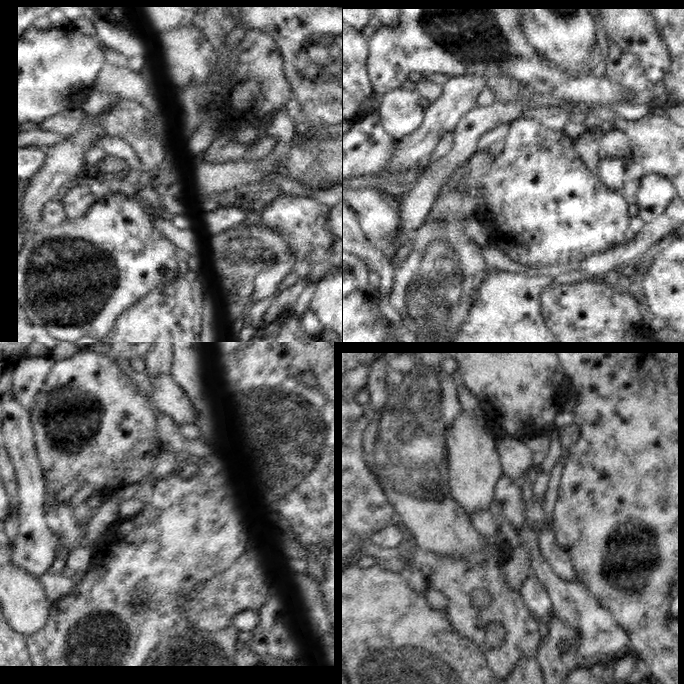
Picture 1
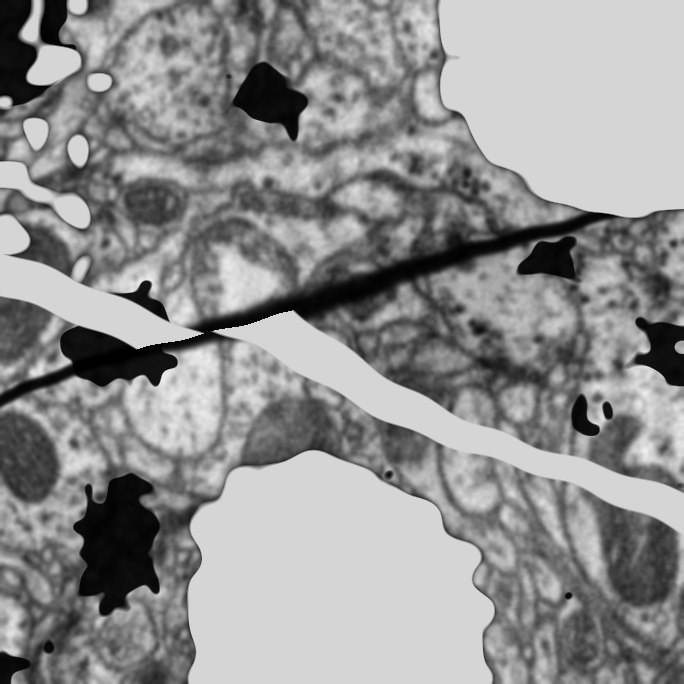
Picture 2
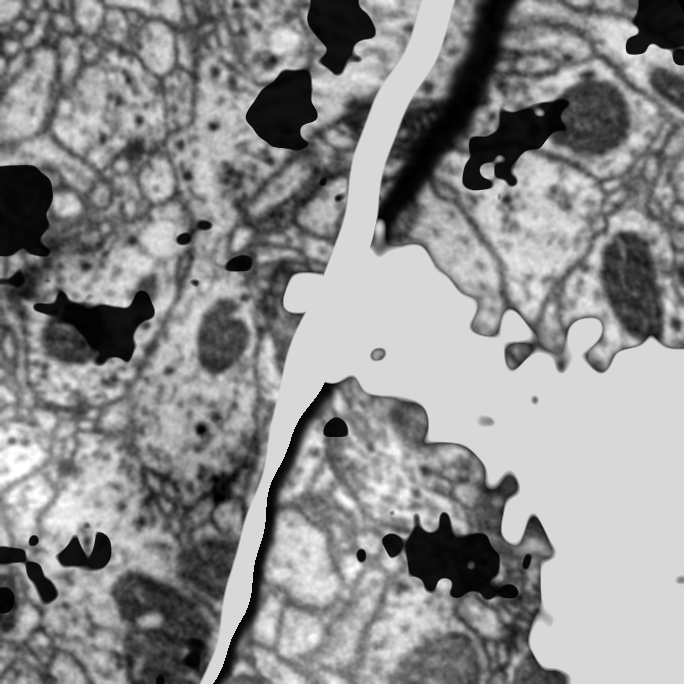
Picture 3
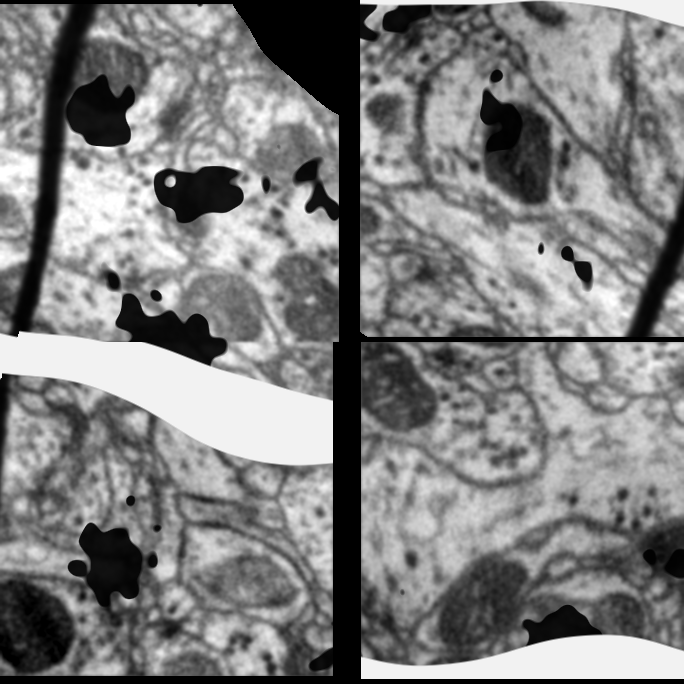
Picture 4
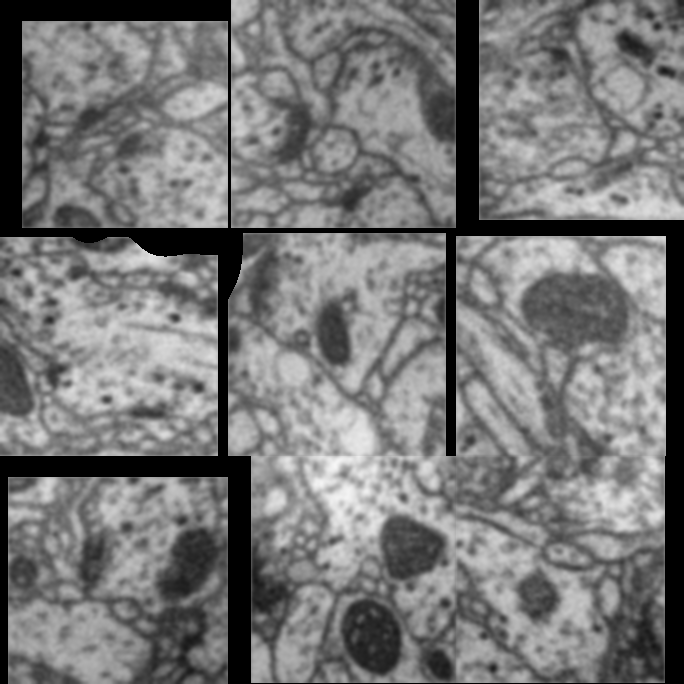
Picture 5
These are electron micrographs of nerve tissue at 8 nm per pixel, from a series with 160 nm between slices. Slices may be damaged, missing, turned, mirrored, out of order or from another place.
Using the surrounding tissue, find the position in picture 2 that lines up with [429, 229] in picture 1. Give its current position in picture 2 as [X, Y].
[462, 219]

